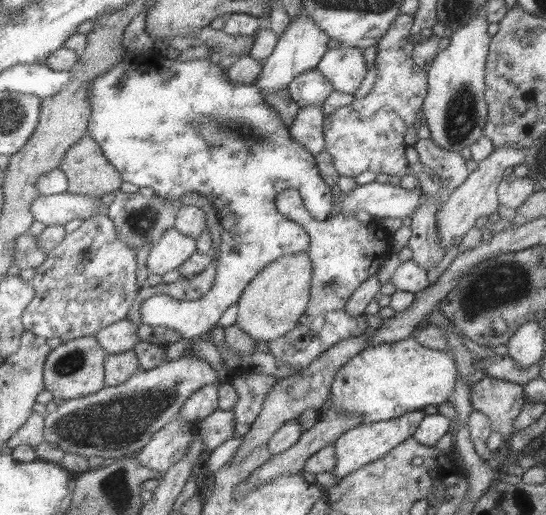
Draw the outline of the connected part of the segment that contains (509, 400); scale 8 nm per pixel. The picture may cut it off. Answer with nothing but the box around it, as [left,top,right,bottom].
[470,376,525,441]

